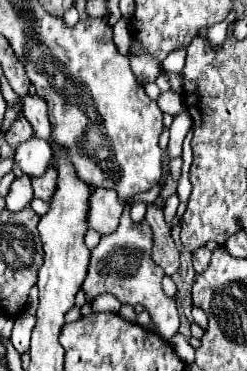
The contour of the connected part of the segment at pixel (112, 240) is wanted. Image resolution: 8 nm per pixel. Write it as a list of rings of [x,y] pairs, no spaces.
[[[129,209],[123,211],[119,227],[103,235],[99,245],[91,249],[91,263],[89,273],[83,283],[83,289],[87,293],[87,301],[91,301],[99,293],[111,293],[121,303],[141,303],[157,323],[157,333],[163,339],[171,339],[179,331],[179,313],[177,313],[177,301],[175,297],[169,297],[163,287],[161,279],[165,277],[163,269],[151,259],[153,249],[153,231],[147,221],[133,223],[129,217]]]

